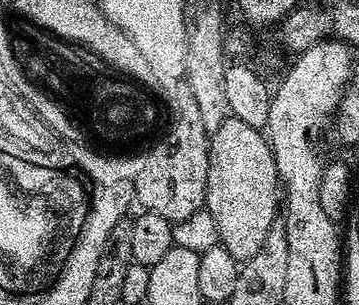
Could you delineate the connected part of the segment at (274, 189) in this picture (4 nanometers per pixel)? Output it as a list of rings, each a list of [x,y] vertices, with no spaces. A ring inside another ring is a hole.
[[[227,115],[216,131],[209,133],[209,138],[210,161],[204,208],[215,222],[218,243],[224,250],[228,250],[228,254],[232,254],[234,260],[244,262],[252,258],[252,254],[257,254],[260,246],[264,246],[264,237],[280,212],[280,181],[276,162],[269,139],[259,129],[248,126],[248,122],[240,122],[240,118],[235,116]]]

